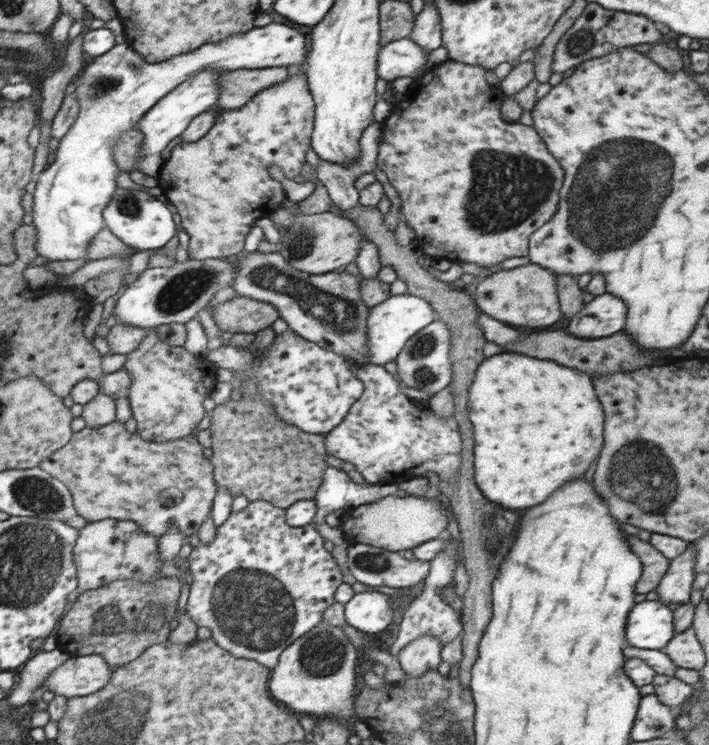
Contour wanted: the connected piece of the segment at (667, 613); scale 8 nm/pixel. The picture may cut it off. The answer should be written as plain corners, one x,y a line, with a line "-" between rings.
639,600
626,620
626,646
661,650
674,638
673,606
658,600

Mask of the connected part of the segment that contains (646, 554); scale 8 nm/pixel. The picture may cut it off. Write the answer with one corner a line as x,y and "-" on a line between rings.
627,538
627,544
630,545
631,552
638,556
643,564
641,576
635,583
635,592
641,597
651,590
655,590
662,576
666,574
670,559
663,556
662,553
650,545
647,541
637,540
637,538

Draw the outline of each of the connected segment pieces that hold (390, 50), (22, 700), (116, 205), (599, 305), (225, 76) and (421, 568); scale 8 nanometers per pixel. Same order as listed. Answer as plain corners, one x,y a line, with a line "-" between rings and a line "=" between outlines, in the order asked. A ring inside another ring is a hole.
407,38
387,42
379,48
377,72
383,80
407,76
414,78
415,73
425,65
427,52
=
59,646
51,651
38,651
29,663
24,664
17,688
7,695
12,713
16,708
25,706
27,702
35,701
40,692
39,688
42,688
45,679
49,677
53,669
65,664
72,656
=
118,188
104,211
104,218
106,226
113,231
113,234
135,249
163,248
175,236
176,222
173,222
171,210
157,197
143,190
=
607,292
594,296
567,322
567,332
577,338
596,339
611,336
625,325
625,302
=
285,66
224,71
217,79
219,84
217,106
220,109
241,108
259,91
285,81
291,72
292,69
=
353,544
346,548
346,563
348,571
353,575
356,584
367,586
389,586
401,591
413,589
429,572
429,561
407,560
401,552
389,552
383,548
372,547
366,544

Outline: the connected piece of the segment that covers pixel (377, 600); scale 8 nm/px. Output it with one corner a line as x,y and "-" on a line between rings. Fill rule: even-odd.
378,591
354,593
343,608
344,621
364,635
385,630
393,616
391,601

